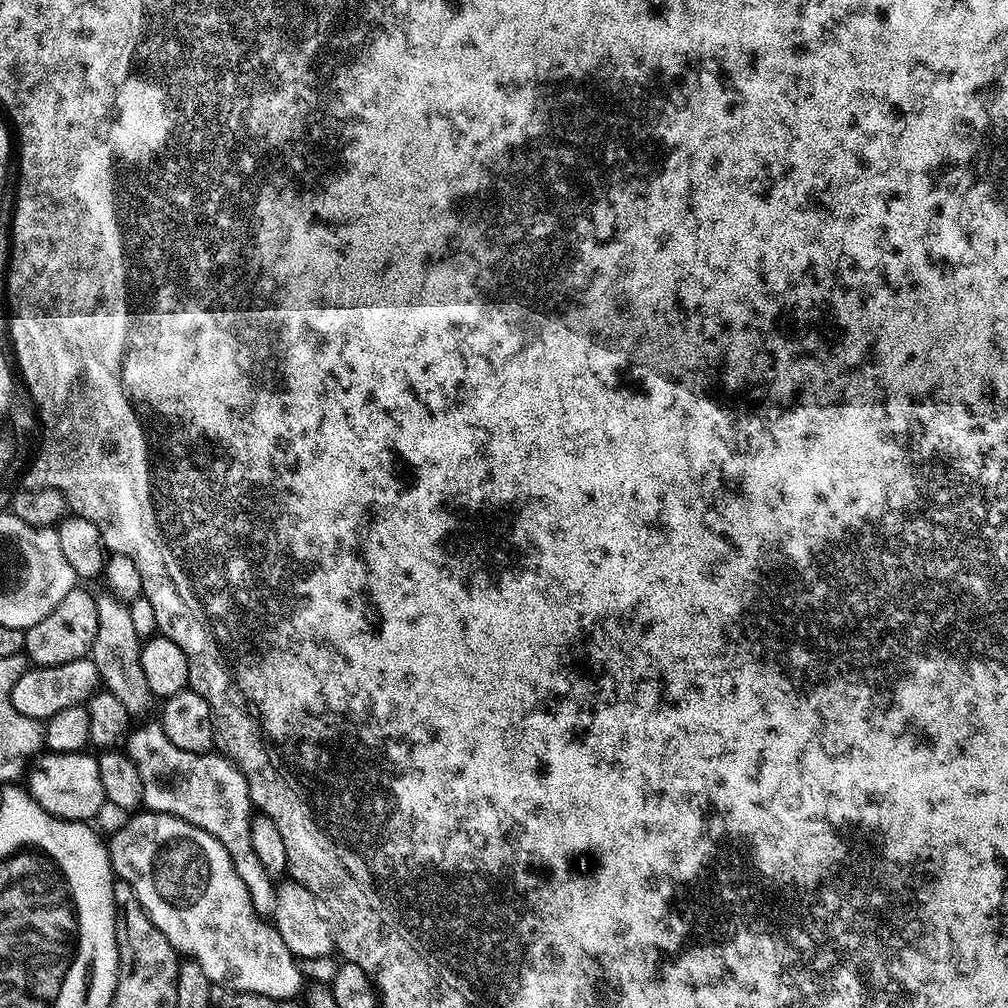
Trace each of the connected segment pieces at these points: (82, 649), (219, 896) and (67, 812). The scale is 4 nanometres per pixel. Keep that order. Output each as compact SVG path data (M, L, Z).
M83 587L72 588L70 594L66 594L66 598L62 598L46 618L42 618L42 622L34 622L34 626L25 631L23 655L33 665L49 668L83 660L91 653L94 634L98 634L98 608L96 596Z
M140 810L129 815L126 826L111 833L106 843L113 873L132 886L150 922L166 934L170 946L174 946L183 957L196 960L213 985L234 985L243 992L266 994L266 998L277 1002L295 1000L300 996L306 979L300 973L297 957L292 955L286 942L282 942L275 927L256 924L257 910L222 842L177 816Z
M45 751L27 765L26 791L32 795L34 802L38 802L38 806L42 806L42 810L46 810L51 816L57 816L59 820L95 821L105 798L96 756L88 755L87 751Z

